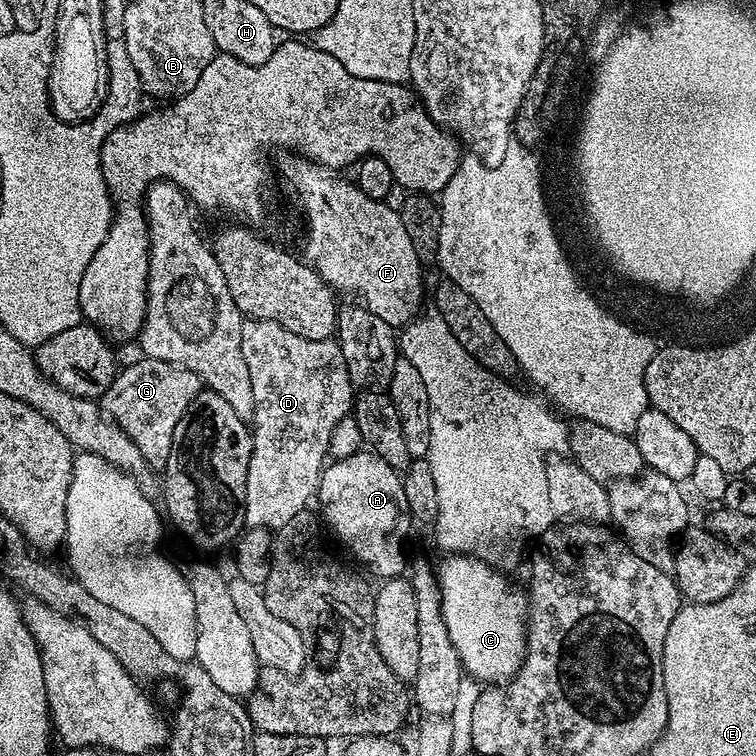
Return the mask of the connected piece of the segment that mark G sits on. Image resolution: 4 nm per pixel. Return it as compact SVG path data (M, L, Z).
M140 358L137 364L117 375L116 381L102 397L102 408L111 419L120 425L144 455L149 469L163 470L168 466L170 450L174 442L174 430L186 414L190 402L202 390L198 374L170 362Z

